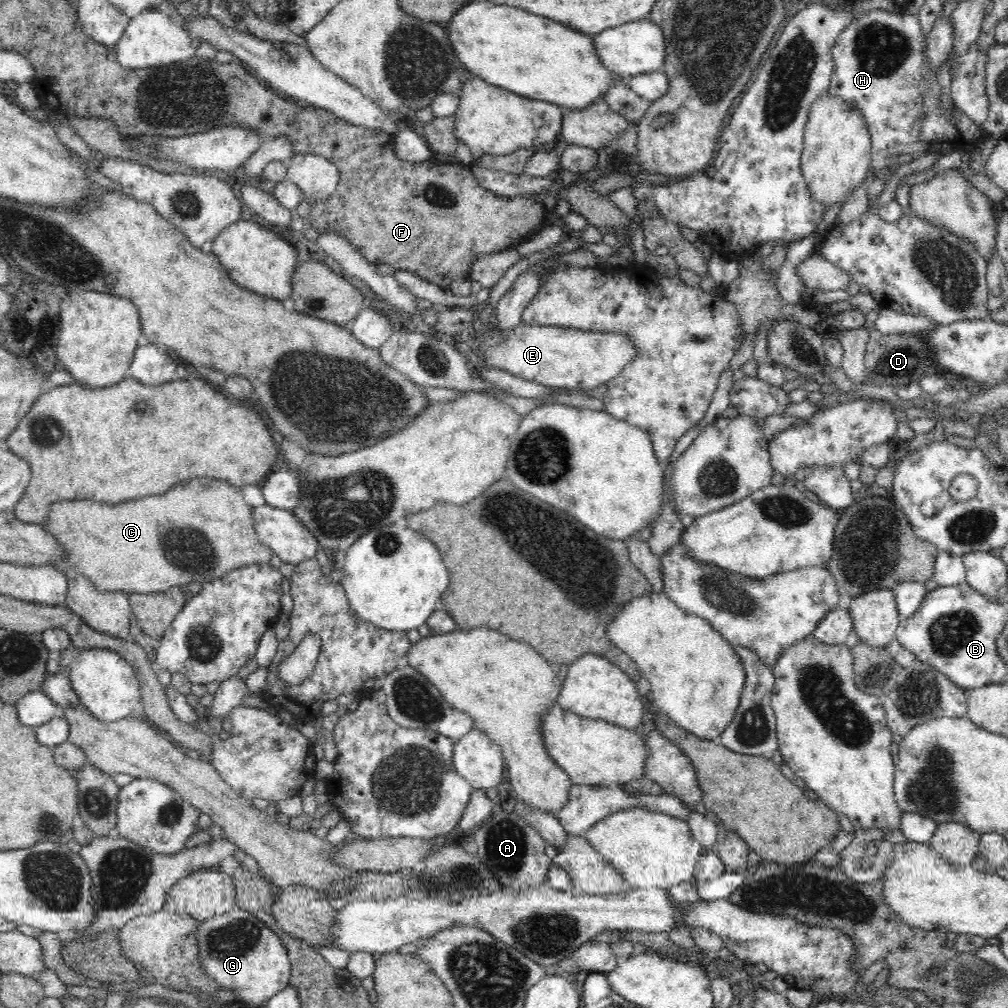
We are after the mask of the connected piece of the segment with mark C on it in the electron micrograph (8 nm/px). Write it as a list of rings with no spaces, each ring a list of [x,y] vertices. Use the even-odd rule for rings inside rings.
[[[194,478],[176,484],[166,494],[146,496],[118,506],[88,500],[56,502],[52,504],[48,516],[50,522],[44,527],[65,548],[67,559],[61,562],[61,570],[66,574],[72,576],[79,573],[88,577],[102,593],[152,594],[168,592],[172,586],[182,586],[188,582],[204,585],[240,567],[269,562],[273,550],[258,538],[254,510],[244,502],[240,488],[216,478]]]

